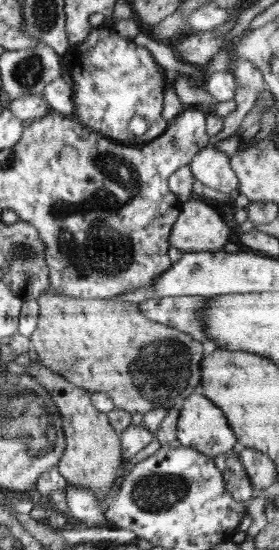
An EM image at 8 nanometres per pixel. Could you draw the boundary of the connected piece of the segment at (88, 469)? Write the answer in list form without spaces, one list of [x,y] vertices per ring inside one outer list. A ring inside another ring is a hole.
[[[38,358],[30,360],[25,374],[35,377],[37,383],[43,385],[51,395],[51,399],[55,401],[55,407],[59,408],[61,428],[65,435],[65,450],[56,464],[57,470],[69,485],[89,490],[103,502],[106,496],[111,496],[111,492],[116,488],[119,470],[125,463],[120,435],[113,430],[108,416],[104,412],[99,412],[91,404],[89,391],[75,386],[58,373],[43,366]]]

